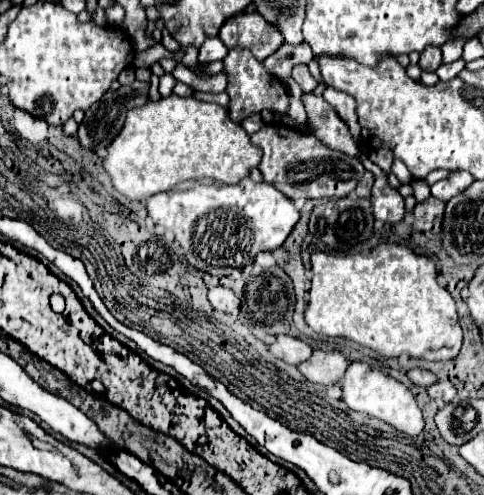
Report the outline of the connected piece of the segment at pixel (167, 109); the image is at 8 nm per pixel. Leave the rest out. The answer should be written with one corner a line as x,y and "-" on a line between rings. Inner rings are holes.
172,93
170,97
128,111
120,135
106,147
106,157
102,165
118,193
128,197
130,201
144,201
154,193
168,191
176,183
186,179
210,177
220,183
236,183
248,177
248,171
260,163
260,157
262,149
250,143
248,133
238,123
230,121
228,111
224,107
194,97
178,97

